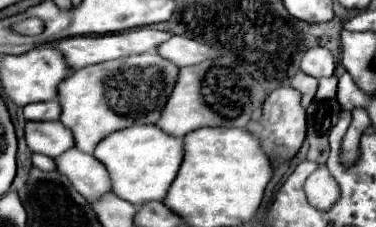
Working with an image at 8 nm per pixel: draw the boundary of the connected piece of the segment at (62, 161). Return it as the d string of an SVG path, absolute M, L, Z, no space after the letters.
M69 148L61 156L53 158L53 162L57 166L57 172L67 176L71 186L87 200L109 192L107 170L91 154L85 154L77 148Z

